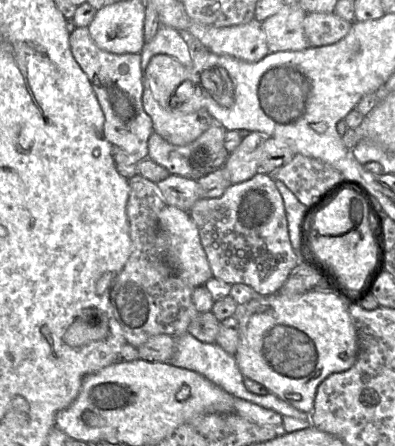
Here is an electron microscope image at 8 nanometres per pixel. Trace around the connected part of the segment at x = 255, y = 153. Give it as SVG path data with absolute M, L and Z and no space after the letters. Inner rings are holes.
M251 132L229 154L223 167L228 172L232 184L246 181L259 173L261 147L268 138L270 137L265 133Z

